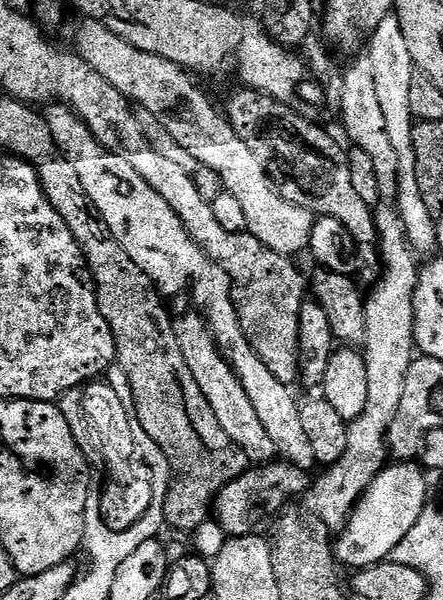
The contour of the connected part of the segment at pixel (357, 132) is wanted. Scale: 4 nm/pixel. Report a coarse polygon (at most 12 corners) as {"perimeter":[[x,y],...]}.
{"perimeter":[[367,56],[344,70],[338,103],[355,149],[367,152],[381,199],[396,197],[398,152]]}

